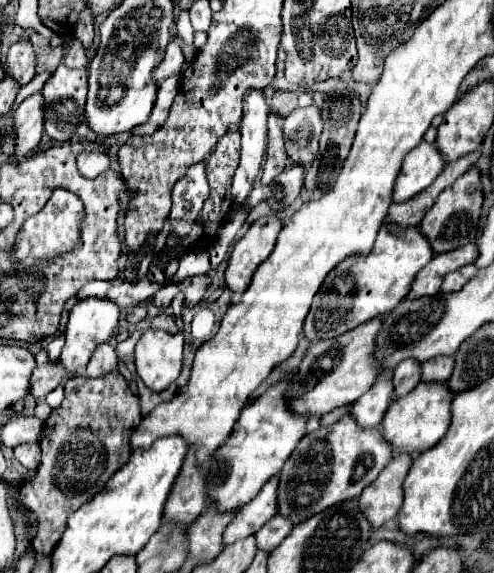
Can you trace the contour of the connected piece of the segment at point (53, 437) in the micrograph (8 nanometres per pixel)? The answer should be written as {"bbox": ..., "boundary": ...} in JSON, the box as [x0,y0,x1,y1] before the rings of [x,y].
{"bbox":[20,373,140,555],"boundary":[[[120,373],[98,379],[72,377],[64,383],[66,397],[46,419],[40,437],[42,463],[34,477],[26,479],[20,489],[20,503],[36,515],[38,529],[32,539],[36,553],[50,555],[60,541],[68,517],[92,499],[104,483],[122,467],[132,453],[130,435],[140,425],[140,399],[128,387]]]}

